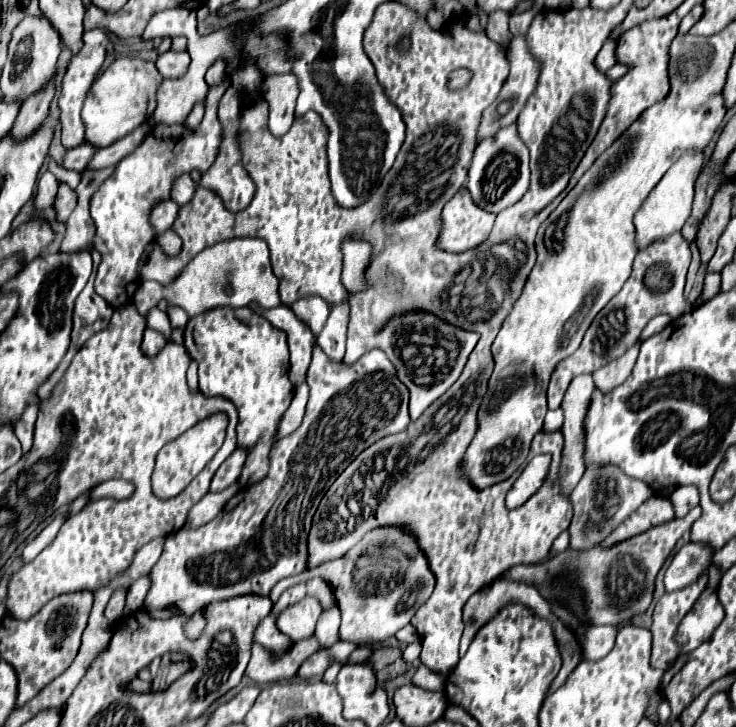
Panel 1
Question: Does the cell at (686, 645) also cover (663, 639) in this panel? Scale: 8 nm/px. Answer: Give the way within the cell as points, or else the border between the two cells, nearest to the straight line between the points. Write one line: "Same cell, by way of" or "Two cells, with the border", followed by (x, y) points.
Two cells, with the border (680, 654), (679, 646), (674, 640), (676, 630), (684, 616), (694, 607), (696, 600), (698, 600), (702, 593)

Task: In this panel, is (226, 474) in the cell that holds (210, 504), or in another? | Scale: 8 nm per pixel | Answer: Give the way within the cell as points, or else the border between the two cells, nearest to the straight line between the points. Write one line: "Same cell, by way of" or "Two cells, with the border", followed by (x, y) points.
Two cells, with the border (209, 491), (213, 493), (221, 492), (222, 490), (225, 490), (228, 486), (230, 486), (230, 484), (233, 484), (237, 479), (239, 479)

